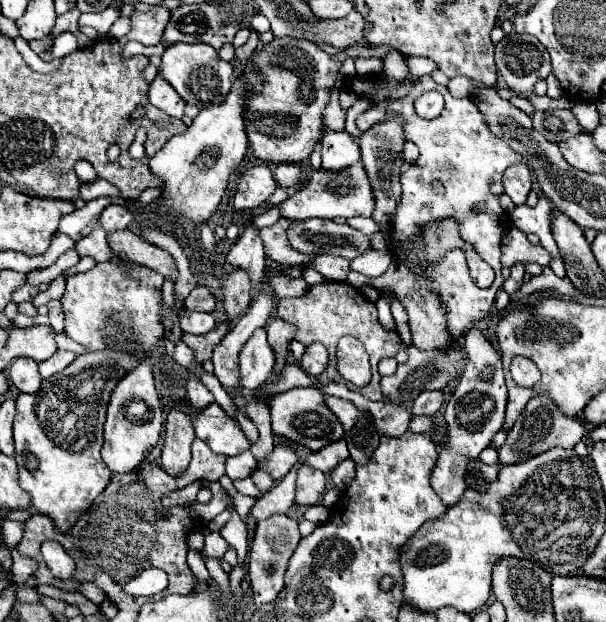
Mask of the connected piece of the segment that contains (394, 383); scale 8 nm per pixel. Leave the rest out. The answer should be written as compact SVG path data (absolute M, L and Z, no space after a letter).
M409 347L409 361L397 367L397 373L381 379L381 393L385 401L393 403L413 403L413 399L427 389L445 389L449 381L453 381L463 369L463 357L459 349L451 347L447 353L439 351L419 351Z

